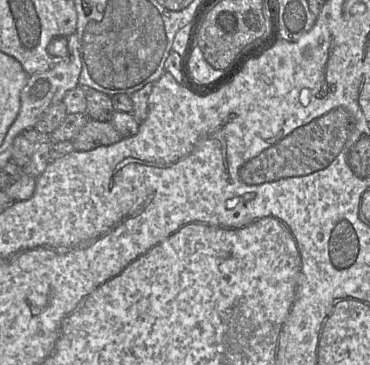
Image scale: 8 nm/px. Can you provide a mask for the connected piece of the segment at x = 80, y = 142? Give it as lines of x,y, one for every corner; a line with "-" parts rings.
90,119
72,140
74,150
89,151
119,142
123,137
109,121

